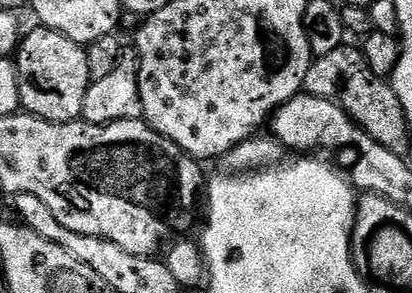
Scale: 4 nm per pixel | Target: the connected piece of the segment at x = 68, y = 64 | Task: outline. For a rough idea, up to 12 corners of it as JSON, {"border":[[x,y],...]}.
{"border":[[37,29],[16,51],[21,109],[77,122],[86,46]]}

